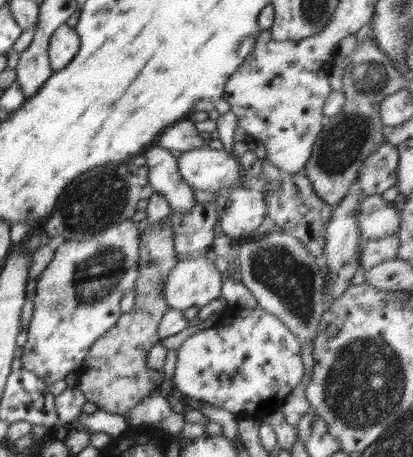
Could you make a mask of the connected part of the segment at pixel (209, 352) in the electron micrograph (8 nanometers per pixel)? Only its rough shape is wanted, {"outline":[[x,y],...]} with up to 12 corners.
{"outline":[[240,307],[177,351],[174,391],[264,419],[304,378],[298,339]]}

